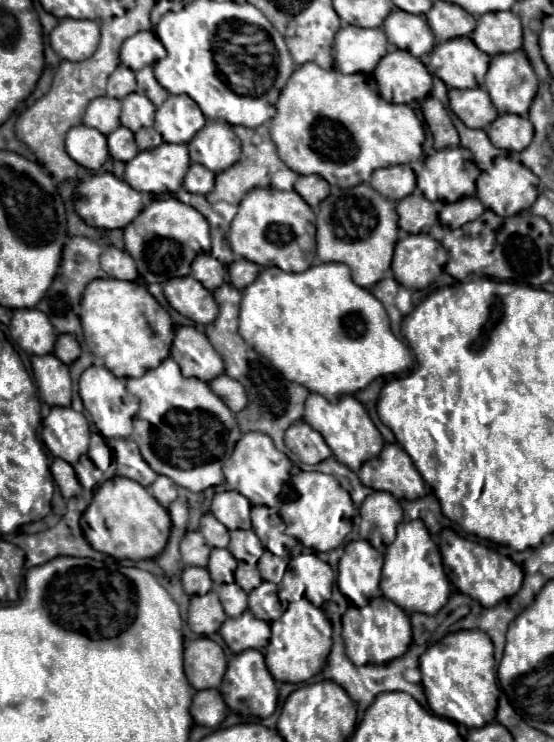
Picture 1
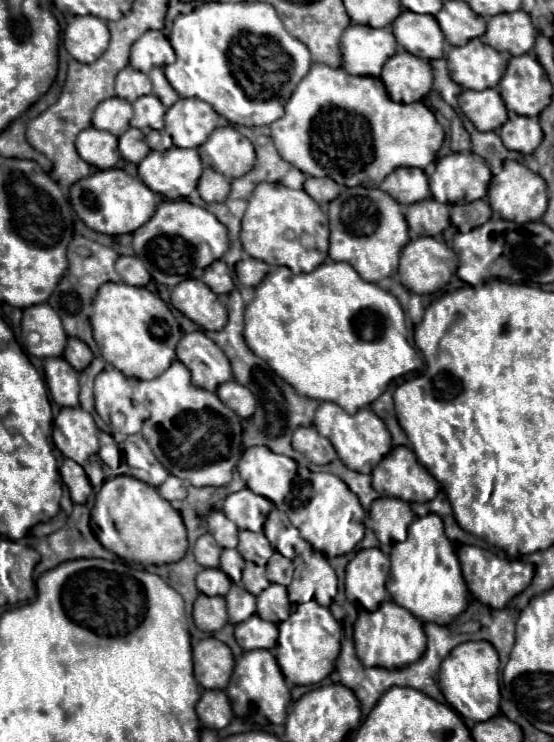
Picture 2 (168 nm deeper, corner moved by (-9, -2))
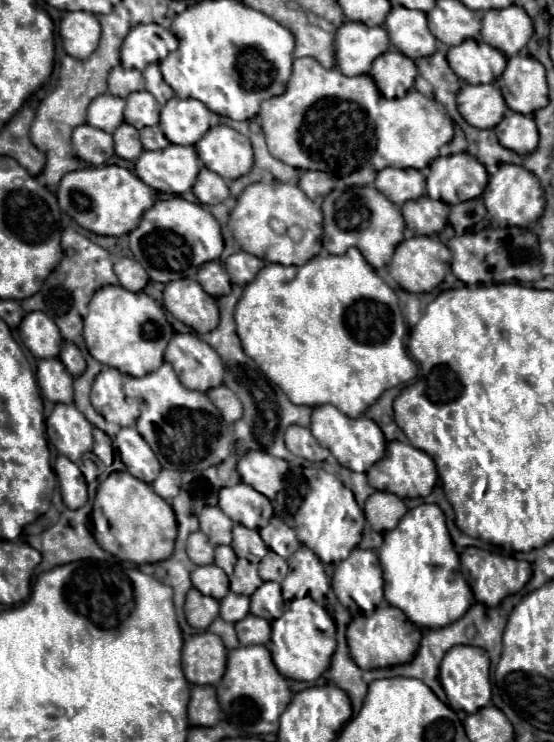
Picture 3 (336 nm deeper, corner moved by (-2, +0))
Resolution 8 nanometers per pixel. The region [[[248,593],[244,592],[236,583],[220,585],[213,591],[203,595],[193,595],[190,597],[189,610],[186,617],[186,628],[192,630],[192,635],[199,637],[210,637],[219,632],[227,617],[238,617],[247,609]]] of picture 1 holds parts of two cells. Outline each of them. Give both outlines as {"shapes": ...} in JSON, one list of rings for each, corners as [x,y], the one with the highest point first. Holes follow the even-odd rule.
{"shapes":[[[[236,583],[220,585],[214,590],[218,594],[227,617],[238,617],[247,609],[248,593],[244,592]]],[[[215,590],[203,595],[190,597],[189,610],[186,617],[186,628],[192,630],[192,635],[210,637],[219,632],[227,618],[224,607]]]]}

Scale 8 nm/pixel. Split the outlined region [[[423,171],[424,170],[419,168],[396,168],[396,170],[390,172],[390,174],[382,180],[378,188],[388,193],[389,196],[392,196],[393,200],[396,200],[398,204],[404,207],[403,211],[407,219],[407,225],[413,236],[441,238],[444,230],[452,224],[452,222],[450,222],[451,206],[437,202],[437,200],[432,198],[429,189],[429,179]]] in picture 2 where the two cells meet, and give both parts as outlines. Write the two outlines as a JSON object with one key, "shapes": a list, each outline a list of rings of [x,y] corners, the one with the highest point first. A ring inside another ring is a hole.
{"shapes":[[[[396,168],[382,180],[378,188],[403,207],[426,200],[432,194],[429,179],[423,171],[419,168]]],[[[432,197],[420,200],[403,208],[407,225],[413,236],[441,238],[450,222],[451,206],[437,202]]]]}

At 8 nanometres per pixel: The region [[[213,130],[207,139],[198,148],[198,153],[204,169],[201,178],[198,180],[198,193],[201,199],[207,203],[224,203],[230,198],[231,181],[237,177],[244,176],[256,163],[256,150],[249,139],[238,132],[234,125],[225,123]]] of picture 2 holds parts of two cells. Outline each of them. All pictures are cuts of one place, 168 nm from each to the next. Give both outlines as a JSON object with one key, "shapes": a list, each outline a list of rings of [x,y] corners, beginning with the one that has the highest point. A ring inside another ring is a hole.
{"shapes":[[[[225,123],[213,130],[198,148],[204,167],[213,168],[229,181],[244,176],[256,163],[256,150],[234,125]]],[[[204,167],[201,178],[198,180],[198,193],[201,199],[207,203],[224,203],[230,198],[231,181],[226,176],[213,170],[213,168]]]]}

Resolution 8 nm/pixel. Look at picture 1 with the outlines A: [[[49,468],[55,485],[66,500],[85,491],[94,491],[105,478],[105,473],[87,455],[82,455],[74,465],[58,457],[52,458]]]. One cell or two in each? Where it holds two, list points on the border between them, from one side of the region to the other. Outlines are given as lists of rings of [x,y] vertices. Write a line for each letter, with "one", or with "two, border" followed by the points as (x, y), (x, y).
A: two, border (73, 465), (77, 481), (84, 491)

